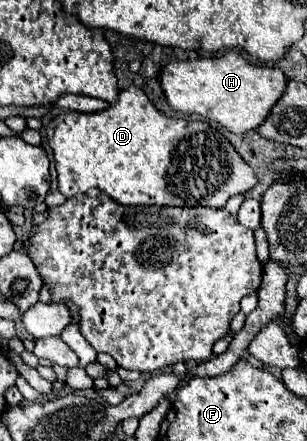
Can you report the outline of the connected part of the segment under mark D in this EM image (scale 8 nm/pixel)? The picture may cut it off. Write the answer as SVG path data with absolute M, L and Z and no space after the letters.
M129 86L129 88L121 90L119 100L115 104L111 104L107 110L103 110L103 112L95 112L95 114L61 112L47 126L47 140L49 140L49 144L53 148L53 156L55 156L55 162L57 162L55 170L57 170L57 180L59 180L59 192L65 198L79 196L79 194L87 192L89 188L101 188L101 192L105 192L111 200L117 200L117 204L125 204L125 206L153 206L153 204L159 204L159 206L209 206L209 208L225 208L225 204L227 204L227 200L231 196L245 194L247 190L251 190L257 184L257 176L255 176L253 168L235 152L231 142L221 132L211 128L207 122L191 122L191 120L171 118L171 116L163 114L161 110L155 108L155 104L149 100L149 96L143 90L139 90L137 86Z

